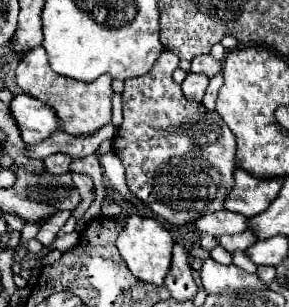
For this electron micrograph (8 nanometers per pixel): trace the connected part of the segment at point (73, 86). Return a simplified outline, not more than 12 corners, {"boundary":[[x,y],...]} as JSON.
{"boundary":[[44,47],[16,67],[24,93],[46,101],[66,133],[110,123],[112,77],[92,83],[50,69]]}

